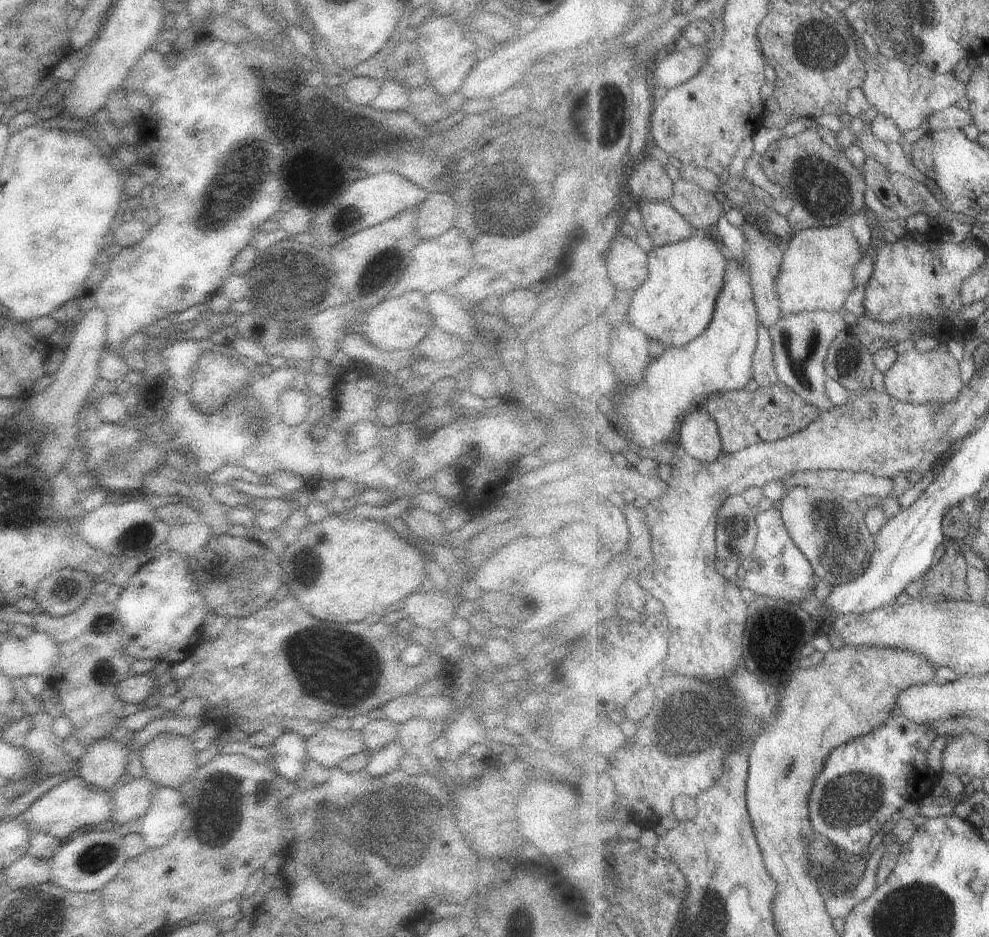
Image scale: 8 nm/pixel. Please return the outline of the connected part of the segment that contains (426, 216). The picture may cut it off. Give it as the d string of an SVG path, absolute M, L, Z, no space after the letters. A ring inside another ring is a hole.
M434 192L424 202L416 220L414 232L424 238L442 236L455 226L457 221L457 204L450 194Z

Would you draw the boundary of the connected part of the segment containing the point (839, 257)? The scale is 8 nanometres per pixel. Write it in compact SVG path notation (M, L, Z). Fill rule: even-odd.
M848 224L809 228L797 232L792 242L785 243L784 266L778 278L778 296L782 317L806 310L837 313L844 308L854 289L854 268L866 256Z

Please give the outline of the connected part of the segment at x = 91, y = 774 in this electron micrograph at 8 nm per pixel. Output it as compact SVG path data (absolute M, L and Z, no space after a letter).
M104 737L85 748L79 760L81 777L98 790L112 794L120 784L120 778L127 773L129 754L127 743Z

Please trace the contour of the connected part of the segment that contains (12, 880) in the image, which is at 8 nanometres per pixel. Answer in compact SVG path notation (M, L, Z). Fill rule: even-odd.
M26 853L16 864L12 864L3 872L7 885L6 890L16 890L24 887L38 886L39 884L52 883L50 872L51 859L36 860Z

